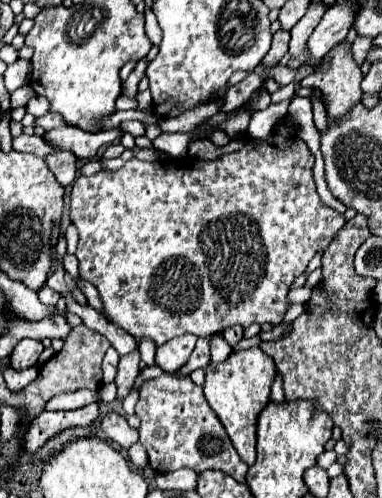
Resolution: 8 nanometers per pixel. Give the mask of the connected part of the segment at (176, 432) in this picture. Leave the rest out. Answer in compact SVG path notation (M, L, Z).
M162 374L142 382L136 416L140 418L140 442L148 452L148 462L154 472L172 472L192 468L198 474L204 470L222 470L238 482L246 482L248 464L240 460L222 422L212 412L204 398L202 386L196 386L188 376Z

